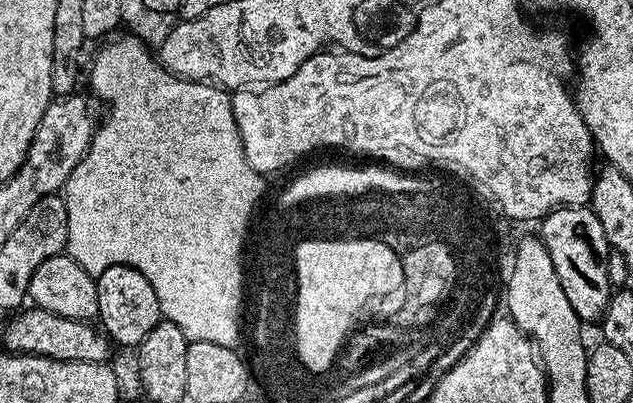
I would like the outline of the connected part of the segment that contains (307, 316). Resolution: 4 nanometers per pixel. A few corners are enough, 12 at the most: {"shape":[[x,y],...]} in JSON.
{"shape":[[385,243],[299,253],[299,361],[333,371],[369,295],[397,287]]}

